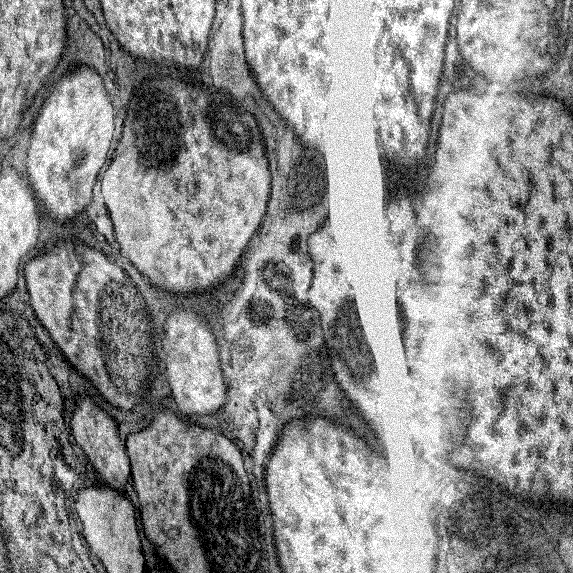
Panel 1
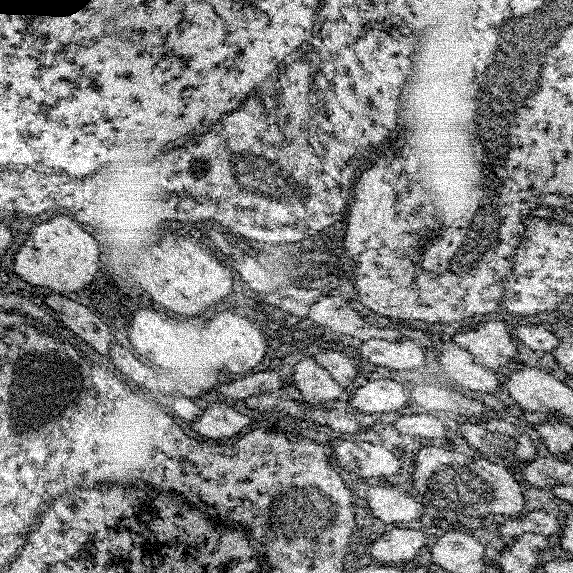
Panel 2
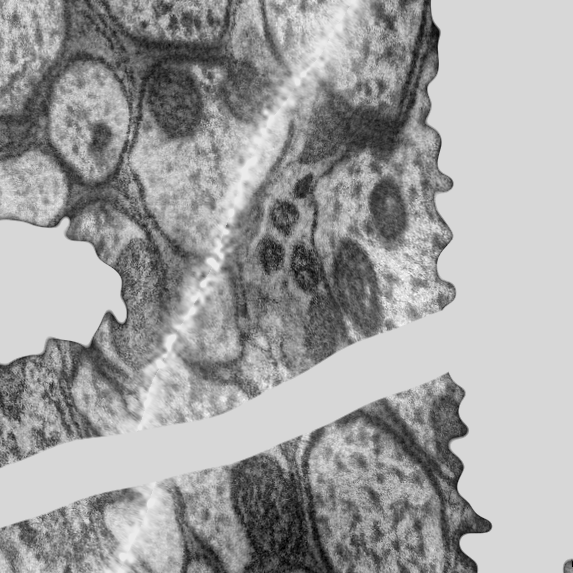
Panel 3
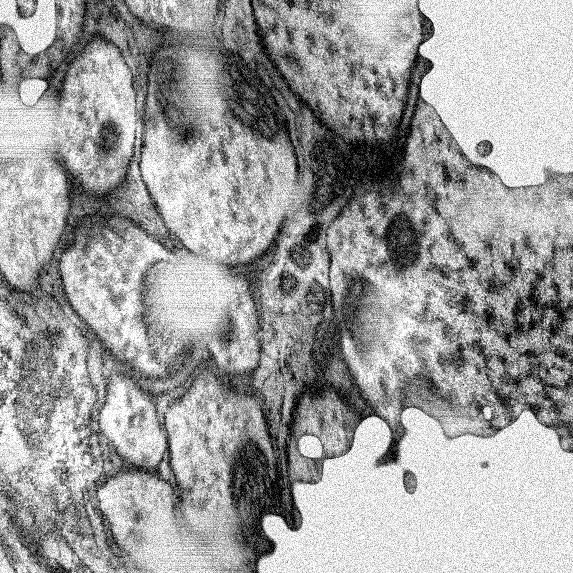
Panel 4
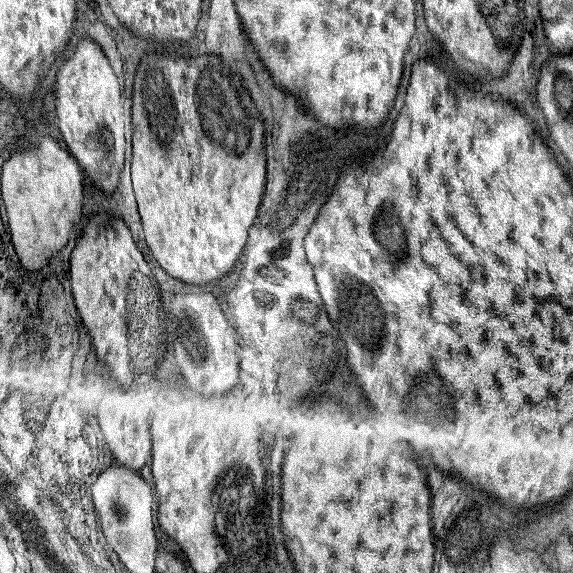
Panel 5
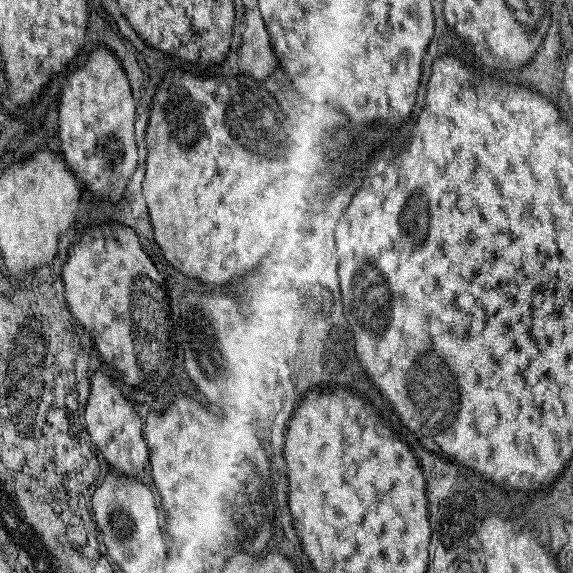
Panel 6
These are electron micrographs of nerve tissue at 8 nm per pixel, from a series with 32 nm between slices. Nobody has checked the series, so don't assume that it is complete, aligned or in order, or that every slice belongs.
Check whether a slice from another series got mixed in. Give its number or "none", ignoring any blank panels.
2

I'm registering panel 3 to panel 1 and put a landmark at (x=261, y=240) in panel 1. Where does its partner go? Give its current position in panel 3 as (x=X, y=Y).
(x=276, y=181)

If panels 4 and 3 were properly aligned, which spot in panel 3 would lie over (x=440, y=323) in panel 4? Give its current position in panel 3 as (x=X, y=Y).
(x=434, y=289)

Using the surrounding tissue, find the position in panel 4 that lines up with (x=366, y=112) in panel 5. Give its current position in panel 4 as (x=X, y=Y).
(x=375, y=127)

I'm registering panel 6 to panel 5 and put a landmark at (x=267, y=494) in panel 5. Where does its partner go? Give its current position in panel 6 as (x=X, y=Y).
(x=273, y=474)

